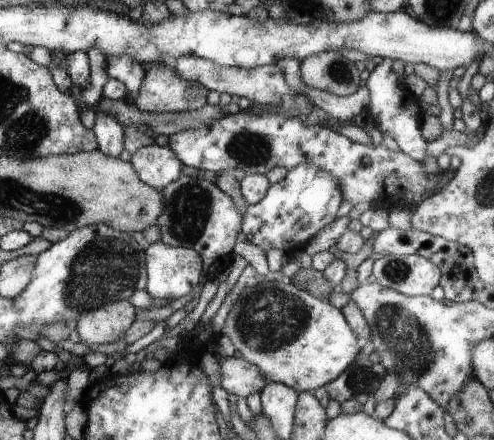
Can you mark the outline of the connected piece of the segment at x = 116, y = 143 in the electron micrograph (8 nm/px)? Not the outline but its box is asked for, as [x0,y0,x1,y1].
[92,110,124,156]

